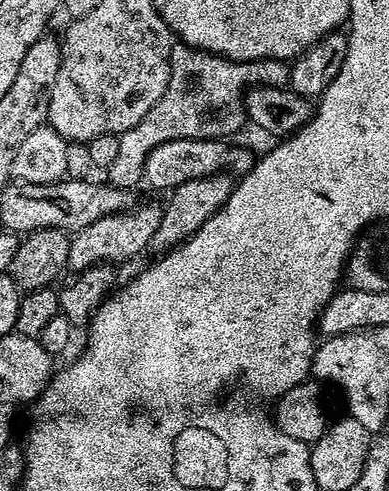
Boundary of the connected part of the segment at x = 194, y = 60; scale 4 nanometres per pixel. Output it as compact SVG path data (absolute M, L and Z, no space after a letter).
M178 41L171 44L169 57L169 85L165 85L165 93L161 93L161 101L133 125L133 129L124 131L121 136L121 153L113 160L113 165L106 168L105 175L113 187L135 189L138 183L144 182L143 170L145 161L157 145L165 145L165 141L181 141L182 139L223 139L227 135L235 135L248 122L244 95L250 87L275 86L290 87L291 63L285 59L258 59L252 63L242 63L214 55L191 47Z

